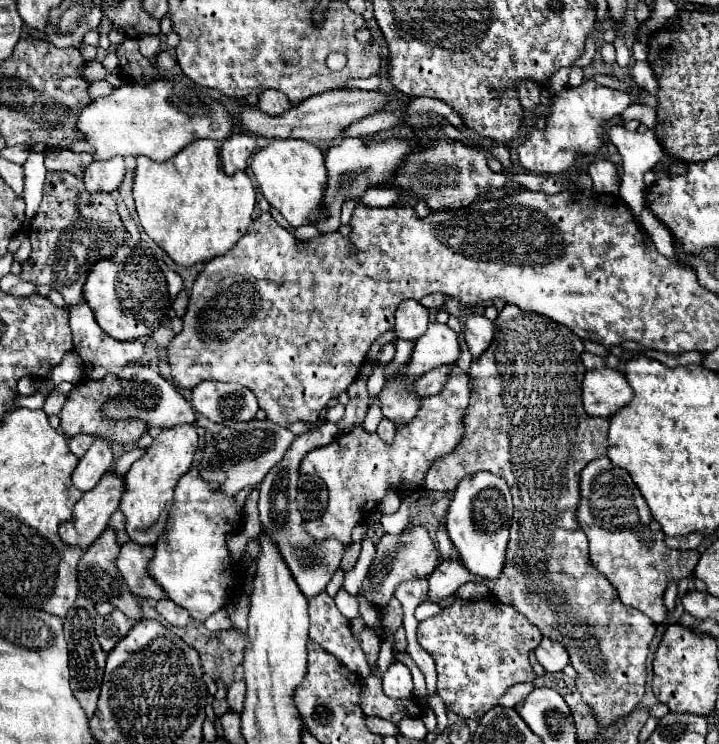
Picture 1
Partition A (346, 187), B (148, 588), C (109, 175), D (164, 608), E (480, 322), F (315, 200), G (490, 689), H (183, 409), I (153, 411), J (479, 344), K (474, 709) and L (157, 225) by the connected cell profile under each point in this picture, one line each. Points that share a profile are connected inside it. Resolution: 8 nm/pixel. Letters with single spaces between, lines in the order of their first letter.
A
B
C
D
E J
F
G K
H I
L

